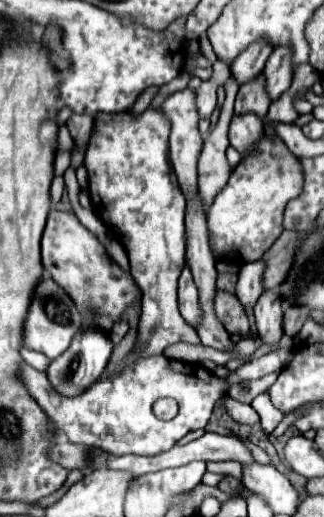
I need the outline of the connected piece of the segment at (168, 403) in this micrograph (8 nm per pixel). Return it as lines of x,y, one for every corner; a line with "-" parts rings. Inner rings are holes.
160,398
154,402
154,414
158,418
174,418
178,414
178,404
174,398

